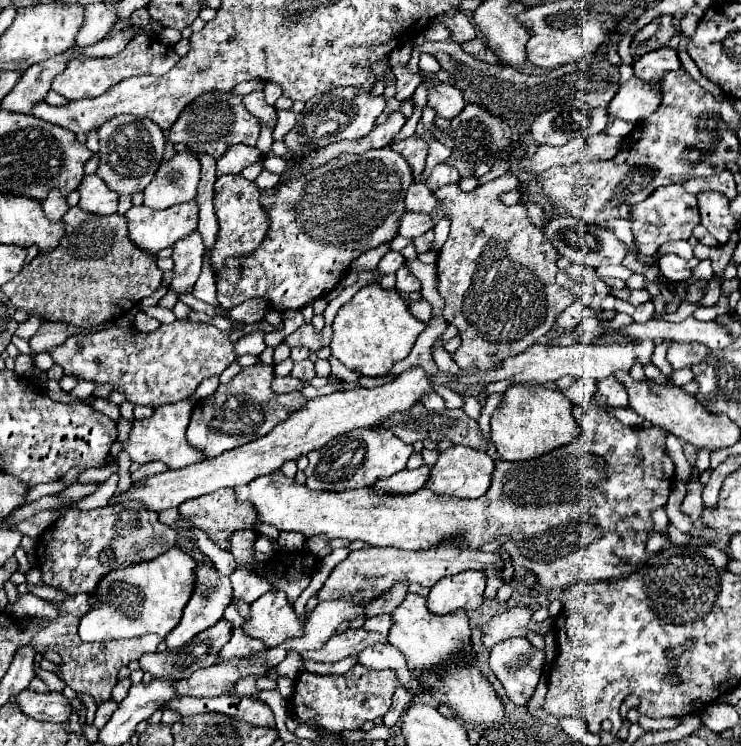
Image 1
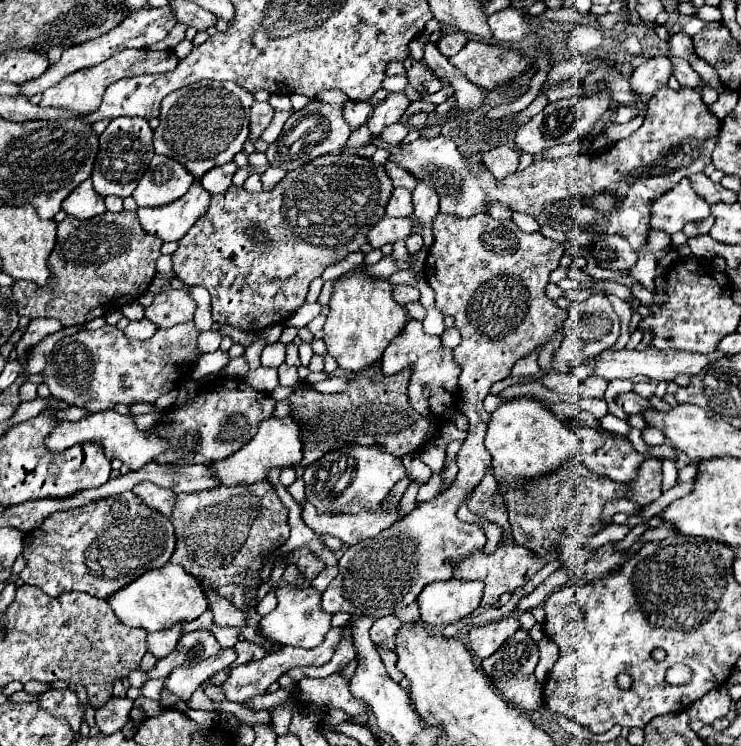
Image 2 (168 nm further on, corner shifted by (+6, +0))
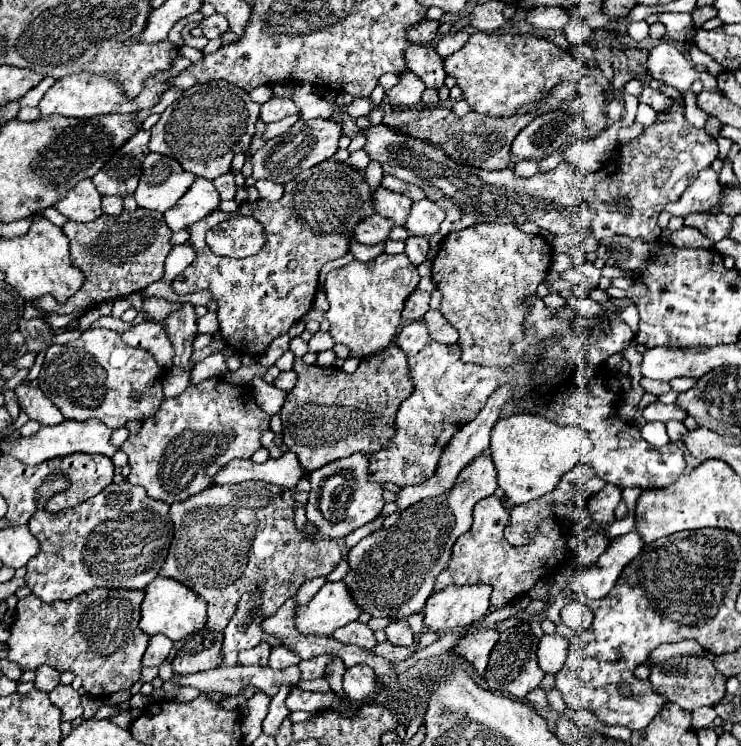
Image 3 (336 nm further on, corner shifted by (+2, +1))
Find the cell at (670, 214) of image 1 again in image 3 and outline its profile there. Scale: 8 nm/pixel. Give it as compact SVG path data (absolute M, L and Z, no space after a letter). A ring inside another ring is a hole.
M706 168L698 174L696 182L692 182L692 186L688 186L688 190L680 196L680 200L672 202L666 206L666 210L672 216L688 216L694 212L706 212L708 208L712 208L718 198L720 198L720 182L718 182L718 174L712 168Z

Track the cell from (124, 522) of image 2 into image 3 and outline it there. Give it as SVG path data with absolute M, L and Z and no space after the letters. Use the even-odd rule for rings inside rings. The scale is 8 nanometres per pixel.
M128 480L110 484L100 494L60 514L38 510L28 526L40 542L40 554L26 566L26 584L44 602L72 600L72 596L98 586L142 590L158 576L172 542L168 504L152 500Z

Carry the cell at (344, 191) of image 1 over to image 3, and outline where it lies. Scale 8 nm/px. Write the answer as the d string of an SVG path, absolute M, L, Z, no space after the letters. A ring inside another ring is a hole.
M324 162L324 166L314 166L312 170L304 170L300 178L288 182L286 192L282 200L278 202L266 202L266 200L256 200L256 202L244 202L236 214L246 214L254 216L262 226L266 234L266 244L262 250L250 258L244 260L232 260L226 256L216 256L210 252L206 244L206 232L218 226L220 222L228 220L228 214L222 210L214 210L208 214L208 218L196 222L196 226L190 226L190 244L198 250L198 258L172 282L172 290L178 296L196 292L196 290L208 290L212 298L218 304L218 322L220 322L220 334L224 336L226 344L238 354L248 354L248 356L260 356L274 338L286 334L290 326L298 320L302 320L304 314L310 312L314 296L316 296L316 286L318 286L318 272L320 268L334 258L340 258L348 252L348 244L352 242L352 226L356 226L364 216L374 214L372 210L372 188L366 186L364 182L364 172L354 170L346 164L340 162Z

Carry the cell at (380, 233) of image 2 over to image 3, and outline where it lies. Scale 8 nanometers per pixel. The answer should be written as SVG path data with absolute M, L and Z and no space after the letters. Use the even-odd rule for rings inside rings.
M372 214L366 216L364 222L356 224L352 236L360 244L378 244L378 242L386 242L390 230L392 230L392 222L380 218L378 214Z

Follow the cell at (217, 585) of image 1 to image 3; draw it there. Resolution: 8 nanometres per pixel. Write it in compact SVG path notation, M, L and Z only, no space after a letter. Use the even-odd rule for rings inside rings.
M162 634L152 636L142 658L142 666L160 666L168 658L170 650L172 650L172 640L164 638Z

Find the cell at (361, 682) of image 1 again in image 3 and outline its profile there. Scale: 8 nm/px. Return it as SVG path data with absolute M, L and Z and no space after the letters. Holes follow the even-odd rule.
M320 678L320 680L312 680L312 682L300 682L298 688L302 688L302 690L310 690L310 692L328 692L328 690L330 690L330 686L328 686L328 682L326 682L324 678Z

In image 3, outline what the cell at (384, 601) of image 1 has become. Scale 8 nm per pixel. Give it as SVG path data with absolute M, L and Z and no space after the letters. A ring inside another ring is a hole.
M356 664L346 669L342 682L344 694L350 700L362 700L374 690L374 670L366 664Z

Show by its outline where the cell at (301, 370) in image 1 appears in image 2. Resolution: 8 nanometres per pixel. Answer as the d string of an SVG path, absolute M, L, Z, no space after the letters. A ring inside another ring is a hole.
M282 363L278 367L278 375L280 375L280 385L288 385L288 387L294 387L300 383L300 377L298 377L298 367L290 367L286 363Z

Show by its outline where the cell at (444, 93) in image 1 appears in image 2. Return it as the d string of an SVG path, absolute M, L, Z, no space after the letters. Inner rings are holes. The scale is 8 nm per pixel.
M406 59L406 61L404 61L404 67L406 67L406 73L408 73L410 85L412 85L418 93L436 93L436 91L442 87L440 79L436 79L436 75L434 75L424 63Z

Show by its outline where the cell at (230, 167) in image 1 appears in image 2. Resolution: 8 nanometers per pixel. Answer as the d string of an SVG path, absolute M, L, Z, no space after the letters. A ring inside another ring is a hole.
M230 161L226 165L220 165L220 167L214 167L212 171L204 173L204 177L200 179L202 187L208 191L208 193L220 193L220 191L226 191L232 183L232 175L236 171L236 163Z

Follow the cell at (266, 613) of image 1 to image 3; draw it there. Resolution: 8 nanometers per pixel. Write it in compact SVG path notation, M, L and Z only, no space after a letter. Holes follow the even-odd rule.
M326 582L312 602L296 608L296 630L300 634L330 636L334 630L358 620L362 610L354 604L344 582Z

